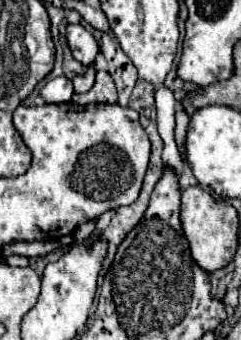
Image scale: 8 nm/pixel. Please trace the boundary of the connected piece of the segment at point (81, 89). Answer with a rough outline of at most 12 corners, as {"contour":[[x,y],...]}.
{"contour":[[87,67],[85,75],[73,79],[75,93],[85,93],[93,87],[95,69]]}

